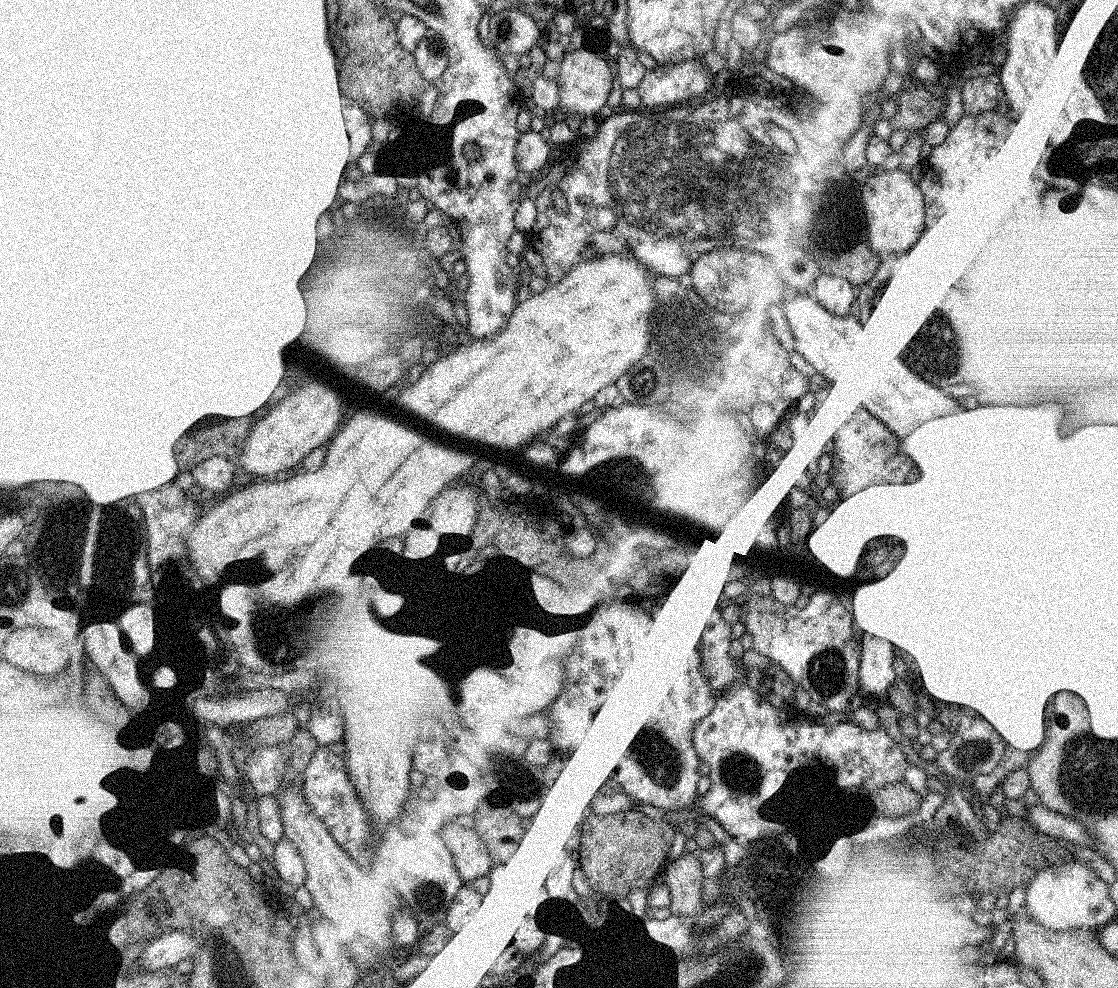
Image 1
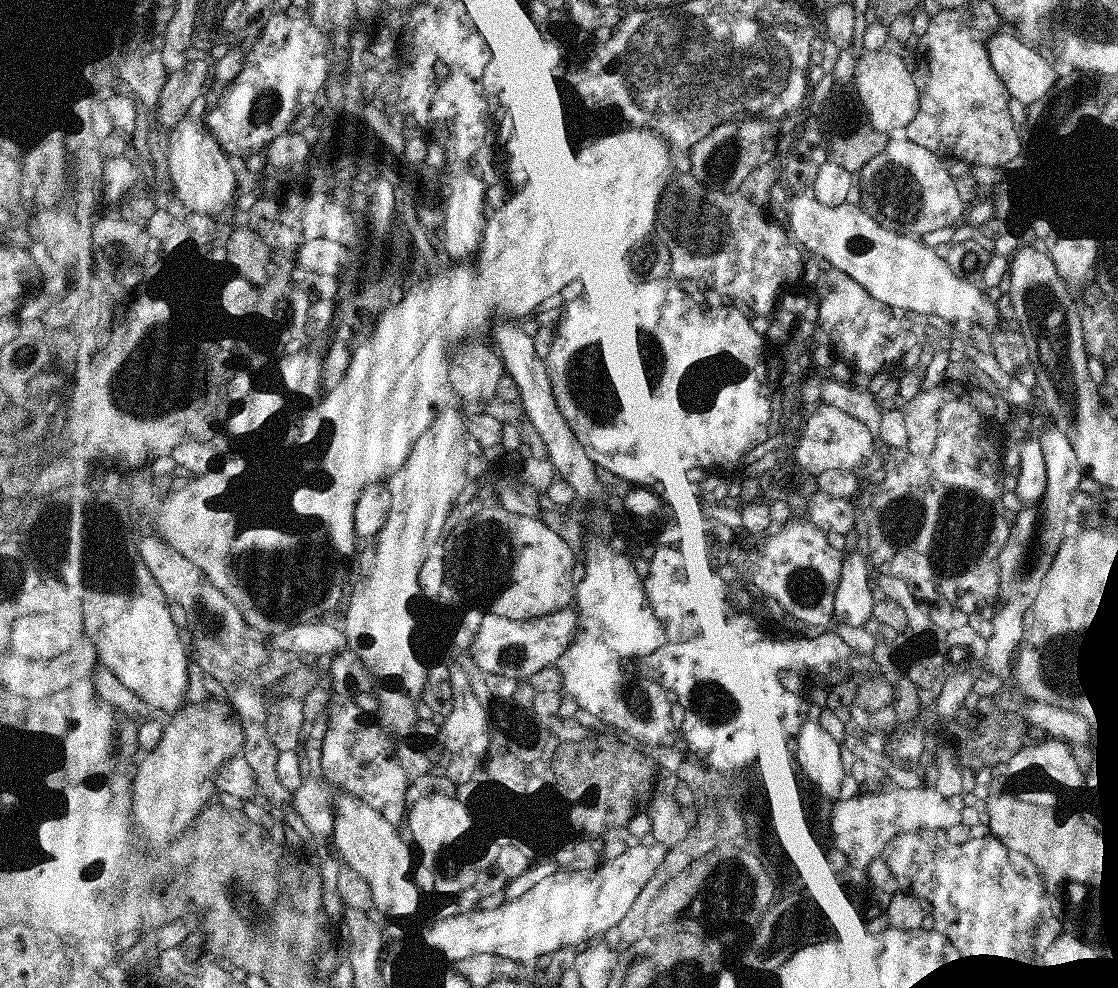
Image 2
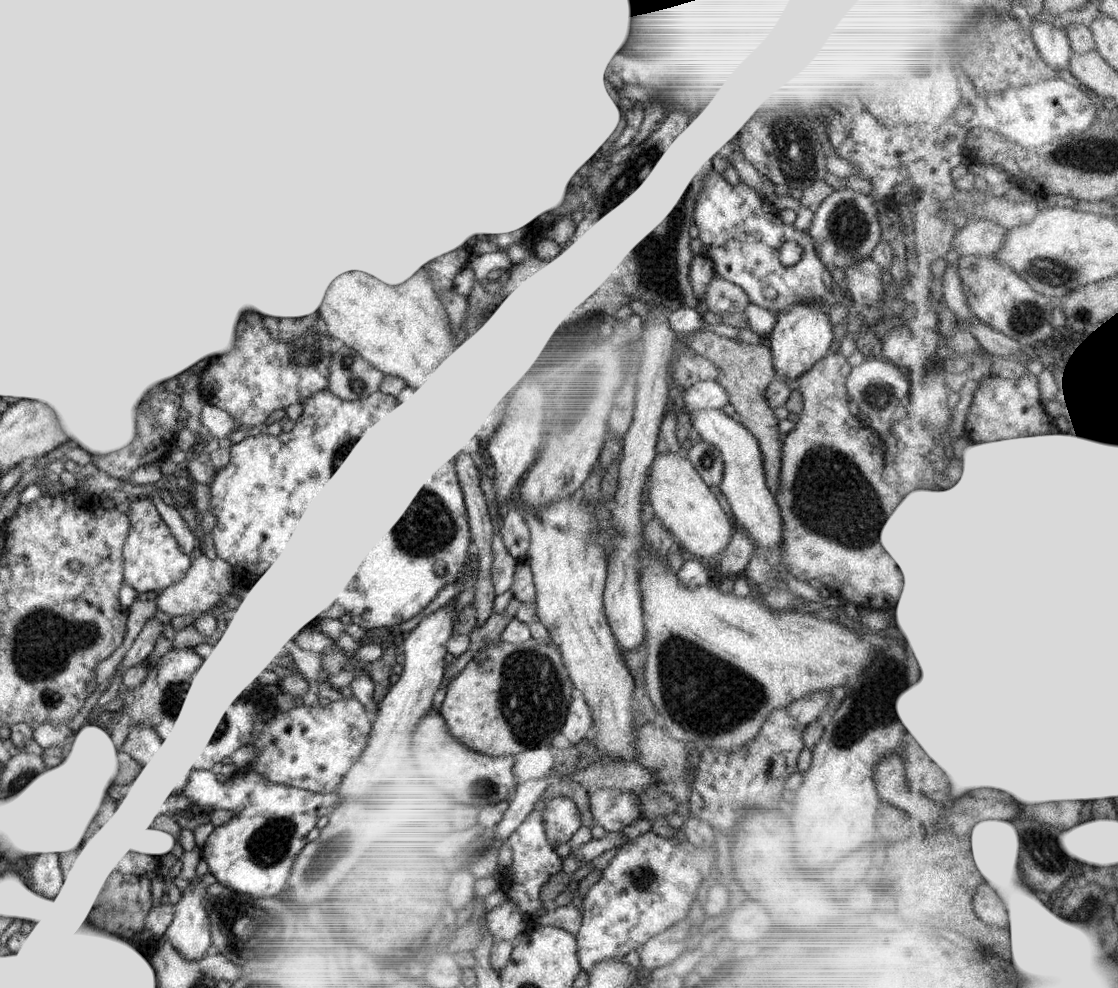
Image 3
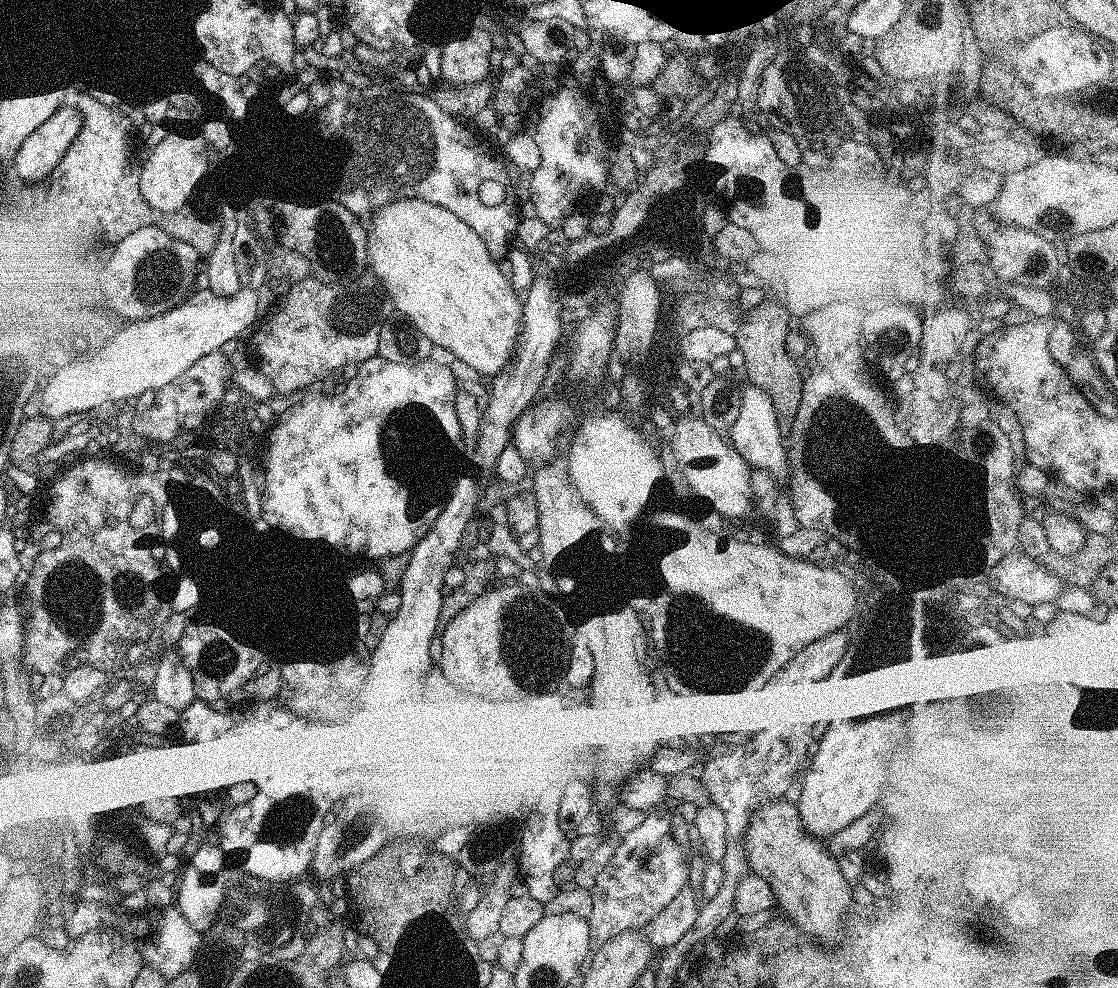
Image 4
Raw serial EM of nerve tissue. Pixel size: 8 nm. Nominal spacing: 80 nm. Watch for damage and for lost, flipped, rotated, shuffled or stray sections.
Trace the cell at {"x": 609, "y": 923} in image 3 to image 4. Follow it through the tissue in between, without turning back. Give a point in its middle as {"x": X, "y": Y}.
{"x": 645, "y": 871}

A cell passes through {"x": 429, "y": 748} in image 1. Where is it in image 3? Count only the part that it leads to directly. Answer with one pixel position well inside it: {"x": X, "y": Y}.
{"x": 560, "y": 818}

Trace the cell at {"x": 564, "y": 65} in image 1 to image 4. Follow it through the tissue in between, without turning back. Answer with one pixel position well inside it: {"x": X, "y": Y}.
{"x": 465, "y": 56}

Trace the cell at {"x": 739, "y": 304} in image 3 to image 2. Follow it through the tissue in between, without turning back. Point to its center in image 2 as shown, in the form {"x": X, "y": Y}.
{"x": 290, "y": 148}

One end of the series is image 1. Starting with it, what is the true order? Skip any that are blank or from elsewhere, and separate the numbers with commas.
1, 2, 4, 3

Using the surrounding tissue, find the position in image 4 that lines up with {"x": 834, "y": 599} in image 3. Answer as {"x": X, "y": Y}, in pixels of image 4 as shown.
{"x": 845, "y": 550}

